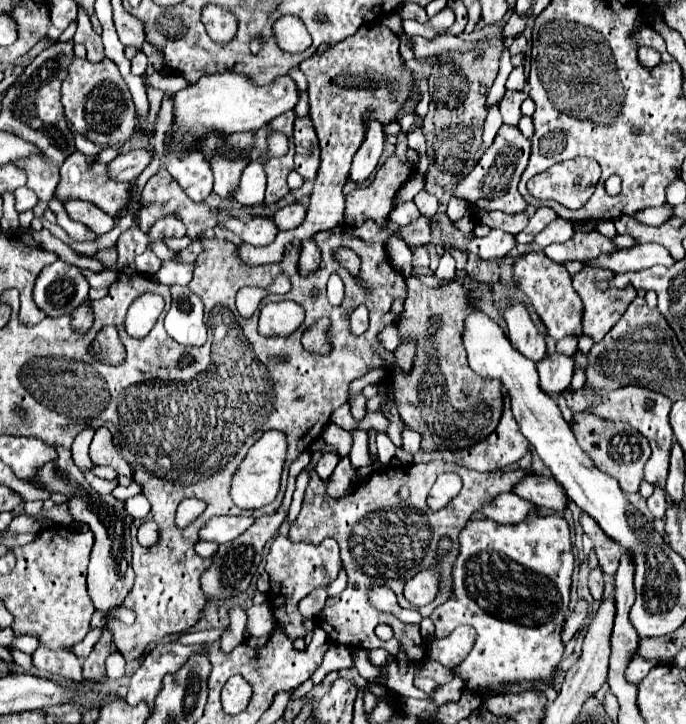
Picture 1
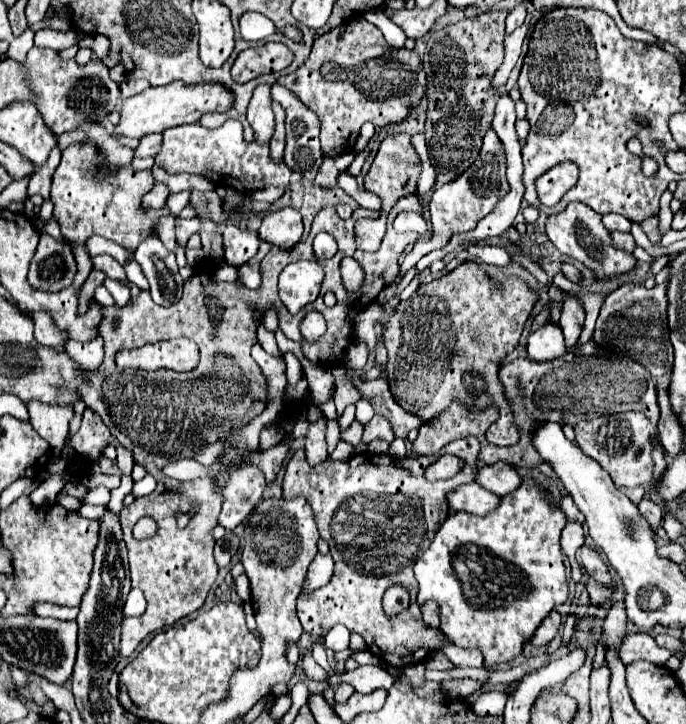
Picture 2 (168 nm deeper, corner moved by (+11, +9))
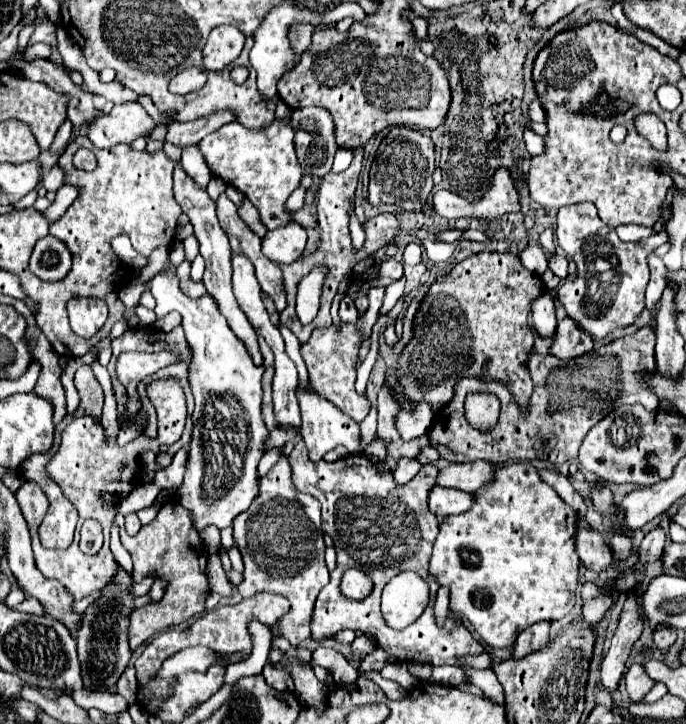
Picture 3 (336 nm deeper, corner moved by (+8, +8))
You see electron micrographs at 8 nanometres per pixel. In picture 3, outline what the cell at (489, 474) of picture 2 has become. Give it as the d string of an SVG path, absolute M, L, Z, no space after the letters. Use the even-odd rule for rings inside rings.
M486 461L462 463L462 465L448 465L438 471L436 485L438 487L454 487L460 491L472 491L484 485L484 481L492 481L494 467Z

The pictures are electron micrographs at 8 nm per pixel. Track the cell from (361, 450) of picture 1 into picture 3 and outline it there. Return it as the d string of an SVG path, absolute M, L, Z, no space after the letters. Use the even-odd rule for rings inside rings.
M278 325L278 329L280 329L280 333L282 333L282 337L284 337L284 341L286 341L286 353L288 353L288 357L296 363L296 367L298 367L298 373L300 373L300 383L306 383L308 385L308 373L306 373L306 365L304 365L304 359L302 359L302 355L300 355L300 341L298 341L298 337L286 327L286 325Z

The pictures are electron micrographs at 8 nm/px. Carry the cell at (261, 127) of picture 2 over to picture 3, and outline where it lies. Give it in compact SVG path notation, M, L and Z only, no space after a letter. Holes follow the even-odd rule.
M282 1L280 5L272 7L262 25L256 29L256 33L252 35L254 37L254 47L250 49L250 65L256 69L258 73L258 91L264 95L264 99L272 99L276 97L276 83L278 79L292 71L296 67L296 63L300 59L296 59L296 53L292 51L290 47L290 41L288 41L288 29L294 25L294 23L310 23L310 25L336 25L338 21L342 21L344 17L354 17L354 19L360 19L360 17L366 17L364 9L358 5L358 3L340 3L336 5L334 9L328 9L328 11L312 11L308 7L302 7L302 5L294 5L292 1Z

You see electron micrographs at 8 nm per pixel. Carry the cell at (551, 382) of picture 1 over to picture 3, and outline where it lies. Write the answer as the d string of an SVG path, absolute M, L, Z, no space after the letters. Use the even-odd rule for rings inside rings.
M550 291L542 293L538 299L532 301L532 319L534 329L540 337L550 339L556 331L556 309L554 309L554 295Z

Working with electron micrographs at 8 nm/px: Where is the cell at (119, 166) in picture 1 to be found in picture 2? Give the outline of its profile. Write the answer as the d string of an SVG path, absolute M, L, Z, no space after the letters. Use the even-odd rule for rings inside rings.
M147 134L139 138L139 146L135 148L135 158L155 156L161 150L161 134Z

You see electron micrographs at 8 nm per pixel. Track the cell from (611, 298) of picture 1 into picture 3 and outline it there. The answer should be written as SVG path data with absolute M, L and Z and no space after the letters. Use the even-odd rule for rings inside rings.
M564 317L556 327L556 333L552 337L552 345L550 345L548 353L558 359L570 361L574 357L592 353L592 349L594 349L594 341L588 335L580 333L572 319Z

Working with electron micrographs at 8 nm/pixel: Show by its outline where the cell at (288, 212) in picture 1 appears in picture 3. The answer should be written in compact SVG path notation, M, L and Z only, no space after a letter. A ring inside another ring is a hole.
M298 223L286 225L284 229L274 229L272 233L266 233L262 241L264 255L278 265L298 261L304 247L306 247L306 231Z

